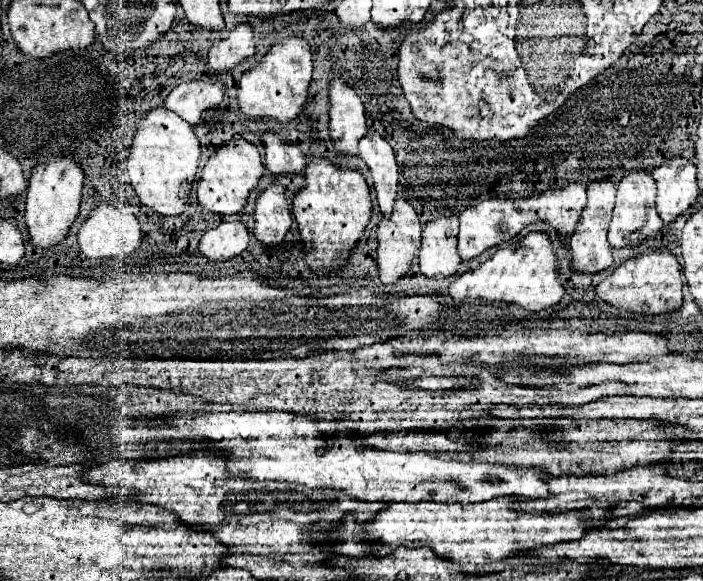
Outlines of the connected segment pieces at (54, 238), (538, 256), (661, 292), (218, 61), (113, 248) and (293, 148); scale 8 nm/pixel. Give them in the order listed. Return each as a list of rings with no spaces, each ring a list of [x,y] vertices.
[[[52,156],[46,164],[34,168],[34,172],[28,180],[26,210],[24,210],[30,244],[34,248],[46,250],[46,248],[60,244],[66,238],[70,226],[78,218],[80,198],[82,198],[82,182],[84,182],[84,172],[74,162],[74,158]]]
[[[528,234],[518,246],[500,248],[488,262],[478,266],[474,272],[458,276],[450,284],[450,296],[458,304],[516,304],[530,312],[546,310],[558,304],[564,296],[564,288],[558,282],[560,272],[556,270],[556,256],[548,234]]]
[[[650,250],[636,260],[628,260],[618,266],[604,282],[598,284],[596,294],[602,302],[628,310],[640,316],[666,314],[680,310],[682,306],[682,270],[678,260],[668,250]]]
[[[238,24],[226,40],[214,42],[208,54],[208,74],[220,76],[228,70],[234,70],[246,58],[254,56],[254,38],[248,24]]]
[[[100,204],[96,210],[90,212],[88,220],[78,232],[80,250],[86,258],[128,258],[132,256],[138,246],[142,244],[142,230],[138,218],[126,208],[126,206],[114,206],[114,204]]]
[[[272,132],[262,134],[262,144],[266,150],[264,166],[266,166],[268,174],[272,174],[272,176],[302,174],[306,160],[304,160],[298,144],[286,144],[278,138],[278,134],[272,134]]]

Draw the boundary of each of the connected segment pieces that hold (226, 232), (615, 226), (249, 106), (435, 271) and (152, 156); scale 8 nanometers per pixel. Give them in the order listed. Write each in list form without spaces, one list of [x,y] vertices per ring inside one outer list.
[[[222,222],[218,228],[208,230],[198,244],[198,254],[206,260],[220,262],[238,256],[248,246],[248,232],[242,222]]]
[[[636,170],[618,182],[616,208],[614,208],[614,216],[612,216],[610,232],[608,232],[608,242],[612,248],[638,246],[638,244],[654,238],[662,230],[664,224],[654,208],[654,198],[656,198],[656,182],[650,172]]]
[[[284,38],[278,42],[256,68],[242,74],[238,82],[238,106],[246,120],[276,120],[288,124],[298,118],[306,104],[312,76],[312,54],[304,38]]]
[[[438,218],[422,226],[422,244],[418,250],[420,274],[426,278],[448,278],[458,272],[460,256],[456,252],[458,218]]]
[[[166,108],[150,110],[134,136],[134,144],[128,152],[126,166],[132,186],[140,198],[140,204],[152,208],[160,216],[180,216],[188,202],[192,184],[196,182],[196,170],[200,160],[198,138],[182,118]]]

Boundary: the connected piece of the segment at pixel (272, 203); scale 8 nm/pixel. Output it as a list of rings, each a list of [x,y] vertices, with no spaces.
[[[272,184],[256,198],[254,220],[254,238],[266,250],[276,250],[284,242],[284,236],[292,224],[292,216],[284,196],[284,186]]]

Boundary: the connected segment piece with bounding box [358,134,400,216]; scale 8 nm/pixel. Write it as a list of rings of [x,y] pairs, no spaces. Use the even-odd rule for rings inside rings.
[[[380,134],[364,136],[358,146],[360,158],[370,168],[380,212],[382,216],[390,216],[394,210],[394,202],[398,198],[398,180],[400,180],[394,150]]]

